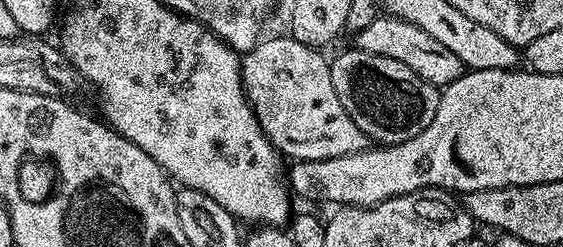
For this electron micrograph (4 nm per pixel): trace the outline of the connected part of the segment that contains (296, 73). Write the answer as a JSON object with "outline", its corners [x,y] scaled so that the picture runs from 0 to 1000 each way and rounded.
{"outline":[[[515,142],[469,166],[437,202],[430,235],[432,352],[439,364],[448,441],[460,474],[460,510],[497,623],[512,640],[526,636],[522,648],[531,660],[551,660],[648,615],[655,599],[655,559],[634,514],[634,498],[627,498],[627,482],[620,482],[613,433],[606,433],[606,401],[599,401],[599,368],[591,352],[583,235],[574,235],[575,219],[565,198],[528,174]]]}

